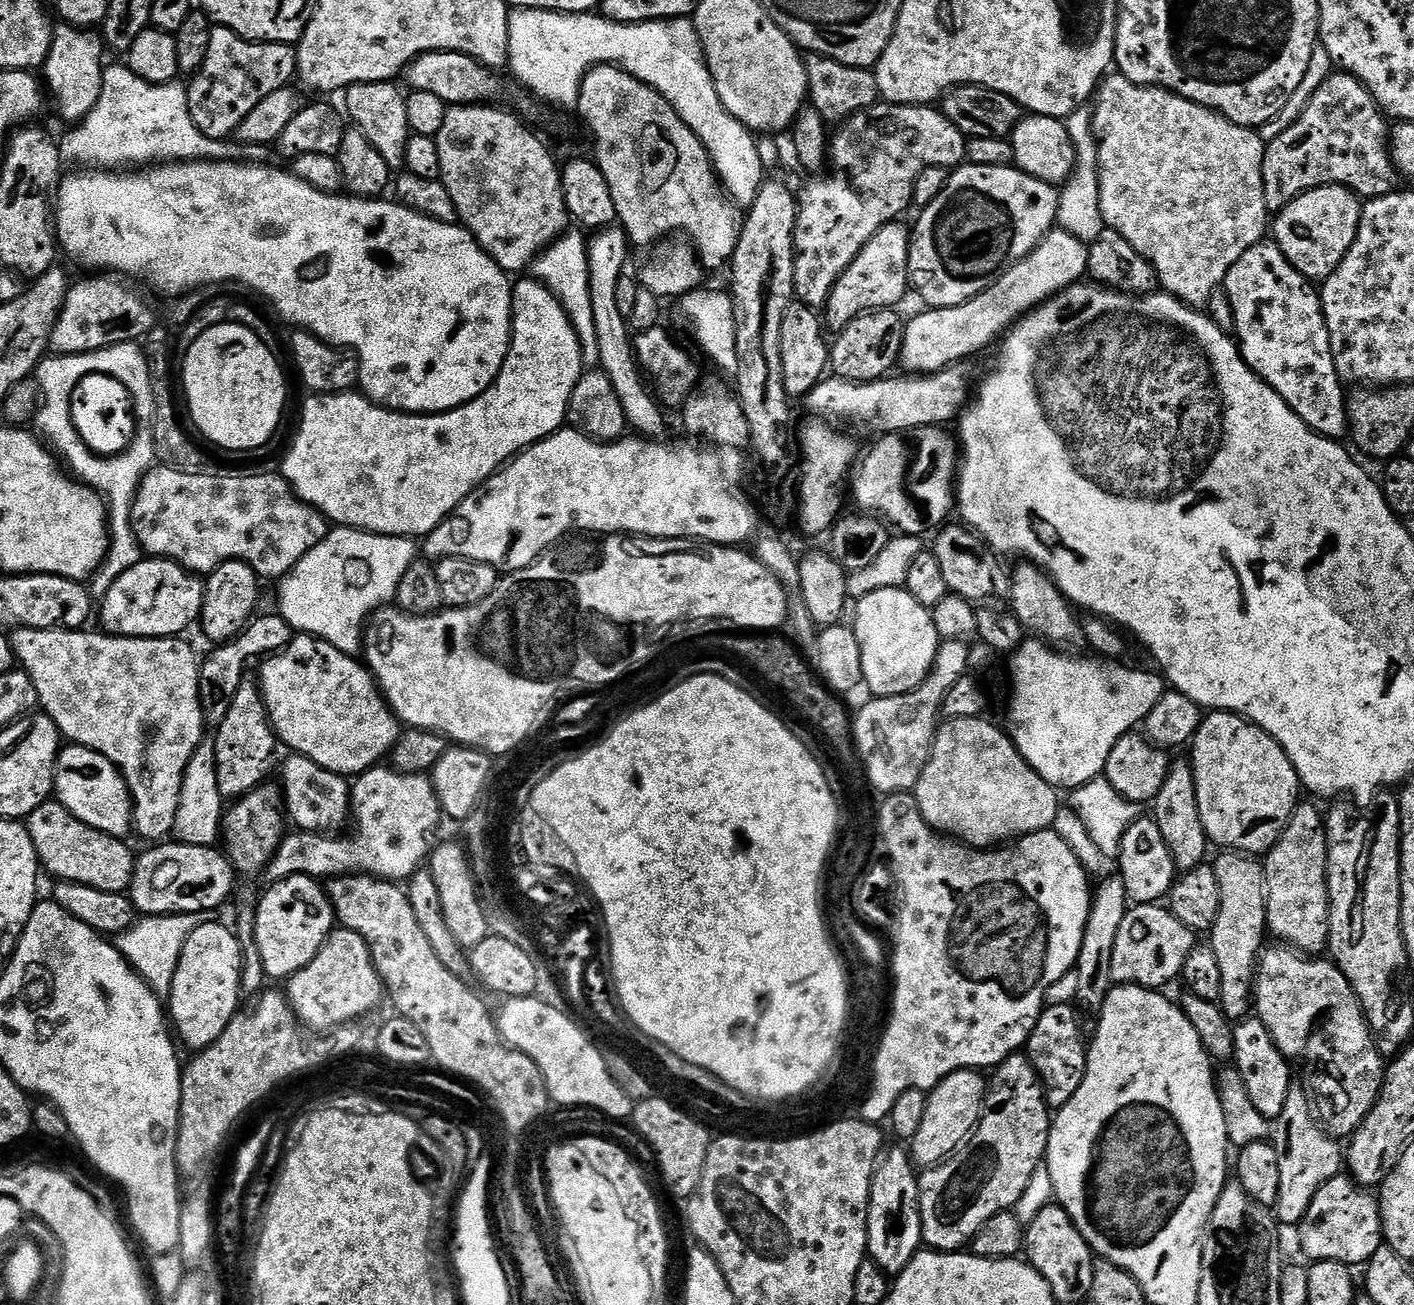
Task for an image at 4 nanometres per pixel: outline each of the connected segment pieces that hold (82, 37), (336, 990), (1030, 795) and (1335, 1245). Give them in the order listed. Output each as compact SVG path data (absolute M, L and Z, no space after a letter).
M61 23L59 27L53 31L50 54L42 65L42 80L50 93L51 103L52 100L56 103L61 118L72 120L71 122L82 122L90 114L90 110L94 110L102 94L106 48L101 37L91 31L73 28L71 24L65 23Z
M343 926L337 927L328 937L314 962L301 972L289 976L286 981L286 995L296 1017L305 1029L317 1028L317 1033L320 1034L342 1024L359 1021L359 1016L364 1016L379 1006L380 995L385 995L385 992L366 942Z
M951 718L945 719L943 723L939 725L939 732L936 733L936 740L933 742L932 753L929 756L929 761L926 762L925 769L922 770L920 781L917 783L916 788L914 789L914 796L916 796L916 800L914 800L915 807L919 808L920 813L922 814L922 818L926 823L928 823L935 832L943 834L945 837L951 838L967 847L975 848L977 850L992 850L997 846L1007 845L1009 842L1015 842L1019 840L1021 837L1030 836L1035 832L1043 832L1045 830L1051 829L1056 822L1056 816L1060 811L1062 811L1062 804L1060 804L1060 800L1058 797L1057 789L1053 788L1052 785L1047 784L1045 780L1043 780L1036 771L1028 765L1027 762L1022 758L1022 754L1017 750L1016 745L1012 743L1011 739L1007 735L1004 736L999 732L998 729L995 728L992 724L980 724L984 722L977 722L976 720L967 720L966 718L958 718L957 720L953 720Z
M1351 1175L1335 1176L1320 1187L1310 1210L1300 1221L1298 1231L1300 1248L1309 1256L1309 1261L1333 1260L1336 1264L1349 1266L1367 1265L1382 1247L1384 1239L1379 1199L1371 1191L1362 1190Z

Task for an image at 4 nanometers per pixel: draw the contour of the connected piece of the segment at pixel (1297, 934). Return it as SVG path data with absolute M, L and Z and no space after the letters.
M1297 803L1290 822L1284 827L1274 847L1263 857L1264 889L1268 895L1267 931L1277 936L1281 945L1316 958L1328 948L1328 833L1326 820L1312 804Z

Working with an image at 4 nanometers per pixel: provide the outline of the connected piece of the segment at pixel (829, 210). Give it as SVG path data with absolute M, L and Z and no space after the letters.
M877 102L870 108L863 108L862 111L856 112L853 116L849 116L847 120L839 125L840 128L830 140L830 168L837 172L842 179L848 180L848 184L852 187L852 192L856 196L852 196L852 192L848 188L844 188L844 184L840 180L835 180L832 176L820 176L824 174L816 174L813 180L808 180L804 184L804 189L798 192L798 207L796 210L796 229L792 235L792 246L795 249L794 254L794 296L799 303L806 305L807 308L820 310L827 305L830 294L834 290L834 286L846 269L854 262L854 258L858 258L860 251L866 246L866 242L870 242L870 238L874 238L874 234L878 234L878 230L882 226L893 223L903 214L912 204L912 188L916 185L917 178L922 174L922 170L927 168L946 168L955 169L957 166L965 163L968 155L968 140L960 131L958 126L954 126L954 122L950 122L945 118L943 112L932 106L913 106L911 104L889 104L887 102Z

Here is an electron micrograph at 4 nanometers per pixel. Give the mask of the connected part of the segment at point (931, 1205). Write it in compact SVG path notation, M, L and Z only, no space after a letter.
M1024 1054L1007 1056L996 1065L994 1075L996 1077L990 1080L990 1087L984 1098L979 1125L966 1146L961 1147L943 1164L925 1171L924 1176L919 1177L923 1243L929 1249L938 1252L967 1249L982 1226L986 1226L986 1222L990 1222L999 1212L1015 1209L1018 1198L1022 1198L1026 1186L1030 1186L1034 1170L1045 1163L1050 1109L1048 1101L1044 1099L1044 1085L1040 1082L1040 1076Z

